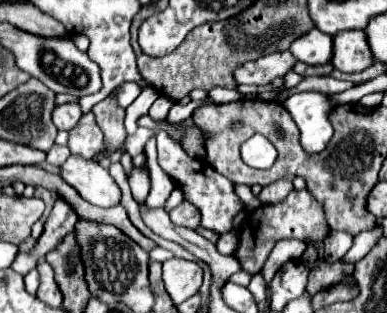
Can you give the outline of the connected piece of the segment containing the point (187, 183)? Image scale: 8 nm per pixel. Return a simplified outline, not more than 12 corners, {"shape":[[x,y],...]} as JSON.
{"shape":[[157,132],[157,162],[219,236],[241,200],[205,158]]}

